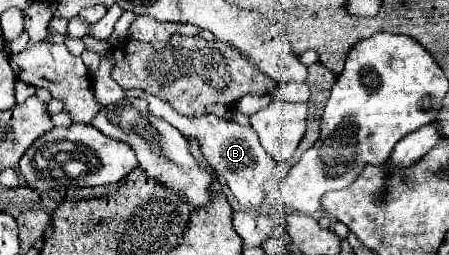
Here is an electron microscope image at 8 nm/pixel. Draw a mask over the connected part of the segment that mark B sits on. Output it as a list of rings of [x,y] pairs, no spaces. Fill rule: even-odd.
[[[127,89],[125,97],[129,99],[145,99],[149,103],[149,113],[173,123],[183,135],[195,137],[201,143],[203,155],[207,157],[209,165],[215,169],[219,177],[223,177],[233,191],[235,199],[243,207],[257,207],[263,203],[263,193],[265,193],[265,183],[271,181],[277,175],[277,163],[269,153],[261,147],[257,133],[251,127],[241,127],[229,119],[221,119],[217,115],[203,115],[203,117],[183,117],[177,111],[171,109],[171,105],[157,95],[151,95],[141,89]]]

